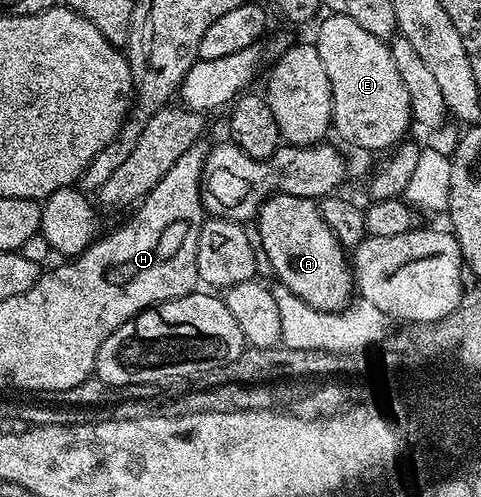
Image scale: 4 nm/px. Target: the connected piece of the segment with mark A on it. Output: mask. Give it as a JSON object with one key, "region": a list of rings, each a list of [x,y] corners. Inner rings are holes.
{"region":[[[284,193],[268,197],[267,202],[259,208],[258,225],[257,241],[261,246],[262,256],[263,253],[267,256],[267,261],[271,264],[272,271],[275,272],[274,280],[278,284],[293,291],[293,295],[297,295],[297,299],[309,303],[309,307],[313,307],[317,311],[342,313],[352,304],[351,293],[353,297],[356,292],[352,262],[349,260],[348,254],[347,257],[343,254],[346,253],[344,246],[340,245],[337,235],[333,235],[329,223],[325,223],[318,204],[312,198],[285,195]]]}

